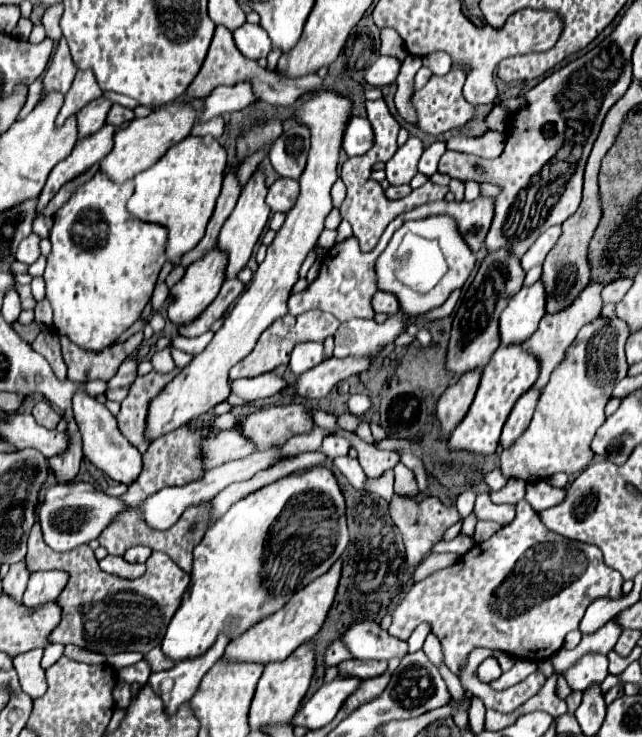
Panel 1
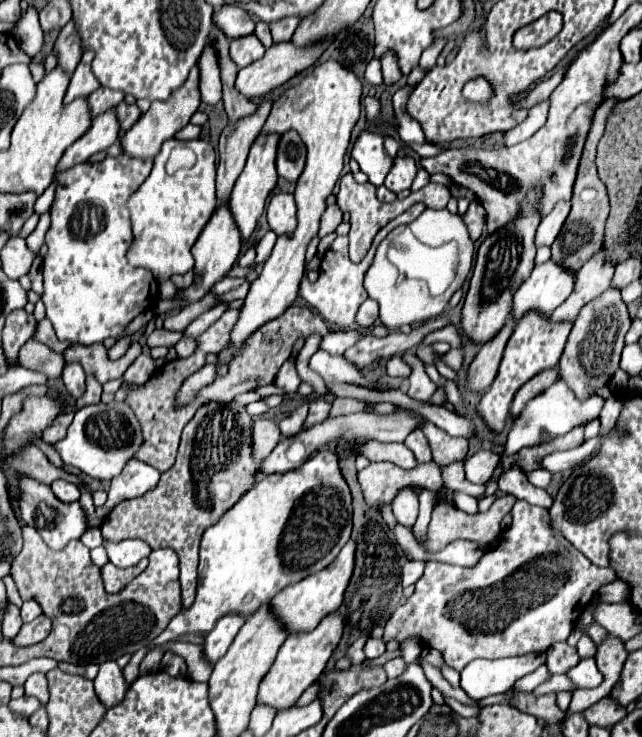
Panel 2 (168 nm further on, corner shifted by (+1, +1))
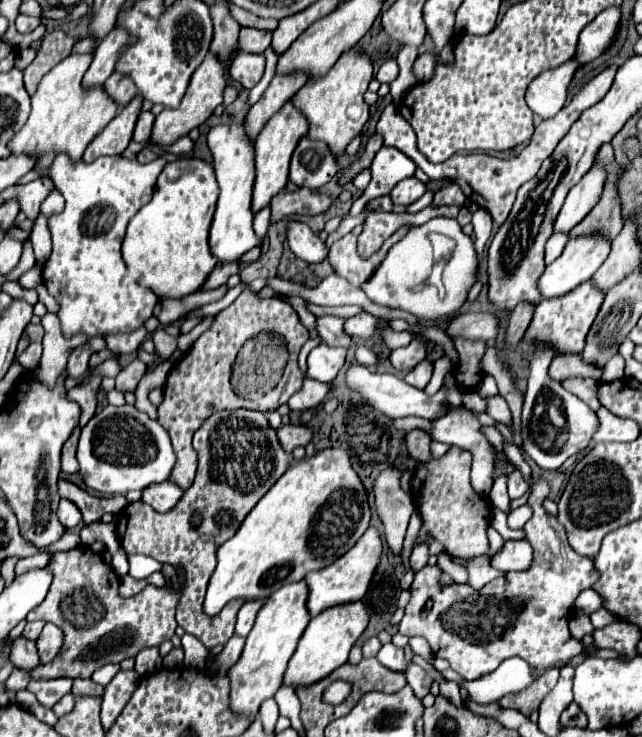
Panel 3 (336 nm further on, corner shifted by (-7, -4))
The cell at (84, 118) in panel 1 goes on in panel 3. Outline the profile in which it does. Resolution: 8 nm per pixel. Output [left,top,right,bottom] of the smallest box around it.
[104,73,138,107]

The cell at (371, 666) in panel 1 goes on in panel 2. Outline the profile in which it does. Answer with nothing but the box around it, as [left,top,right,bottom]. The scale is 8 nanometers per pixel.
[382,658,406,678]

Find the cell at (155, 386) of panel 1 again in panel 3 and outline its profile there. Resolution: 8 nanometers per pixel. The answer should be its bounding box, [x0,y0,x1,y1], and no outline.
[158,287,308,489]

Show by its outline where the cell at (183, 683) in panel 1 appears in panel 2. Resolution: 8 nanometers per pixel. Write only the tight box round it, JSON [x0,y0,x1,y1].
[204,616,242,664]

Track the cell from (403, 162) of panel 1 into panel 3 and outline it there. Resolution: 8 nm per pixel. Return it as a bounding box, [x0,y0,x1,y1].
[390,177,426,207]

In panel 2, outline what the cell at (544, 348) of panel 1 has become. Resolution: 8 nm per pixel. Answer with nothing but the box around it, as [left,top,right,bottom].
[548,250,614,324]

